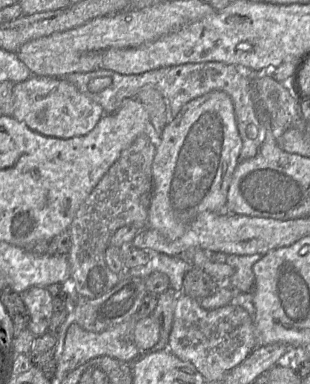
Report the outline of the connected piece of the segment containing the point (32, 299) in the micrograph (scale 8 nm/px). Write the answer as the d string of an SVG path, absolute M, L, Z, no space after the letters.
M30 287L20 293L30 316L28 330L36 337L49 329L53 314L53 297L44 287Z

